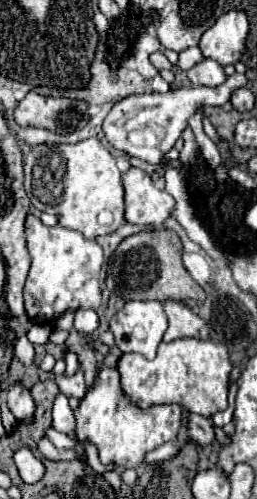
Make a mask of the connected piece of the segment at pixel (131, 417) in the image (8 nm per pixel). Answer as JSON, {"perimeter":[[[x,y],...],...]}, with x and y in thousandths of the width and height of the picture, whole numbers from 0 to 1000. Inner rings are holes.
{"perimeter":[[[389,739],[366,776],[311,804],[296,824],[296,876],[311,884],[350,880],[389,908],[405,932],[459,932],[475,940],[537,940],[560,928],[568,908],[599,904],[646,884],[685,880],[716,844],[700,812],[615,812],[576,824],[545,824],[467,780],[467,752],[451,739]]]}

